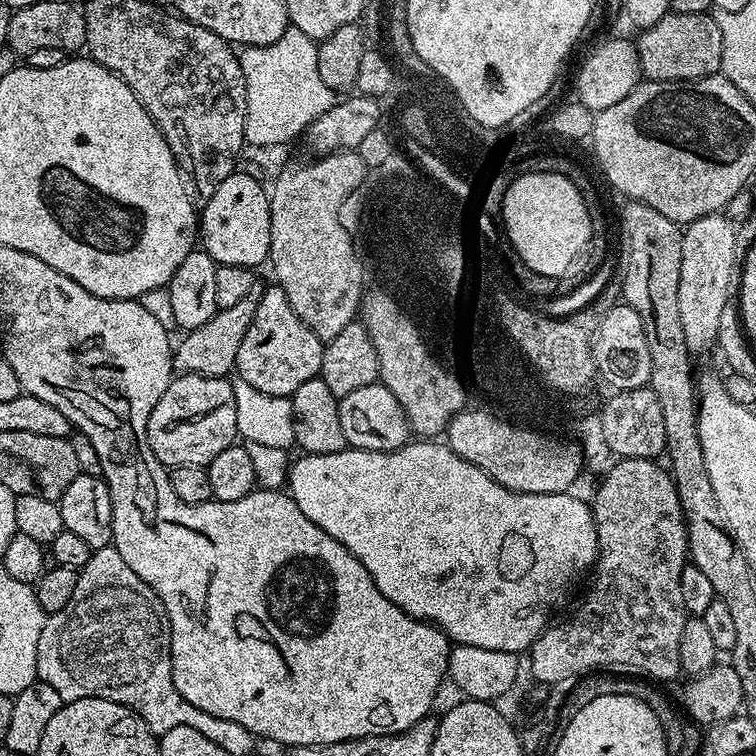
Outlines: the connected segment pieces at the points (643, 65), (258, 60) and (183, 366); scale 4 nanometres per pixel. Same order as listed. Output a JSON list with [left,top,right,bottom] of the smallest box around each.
[[635,12,722,80],[239,27,338,146],[172,287,261,377]]

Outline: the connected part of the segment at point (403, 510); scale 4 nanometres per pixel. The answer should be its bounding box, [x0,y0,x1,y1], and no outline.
[287,442,598,654]

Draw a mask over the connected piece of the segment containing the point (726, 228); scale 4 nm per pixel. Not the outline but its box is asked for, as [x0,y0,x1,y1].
[678,213,738,354]

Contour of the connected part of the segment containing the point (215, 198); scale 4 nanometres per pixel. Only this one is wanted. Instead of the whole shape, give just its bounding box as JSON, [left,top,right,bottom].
[198,170,270,269]

